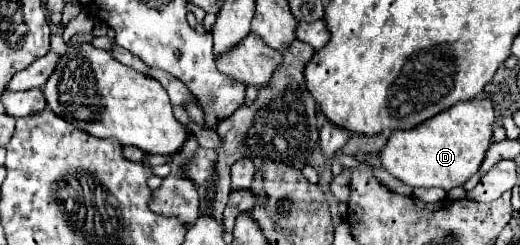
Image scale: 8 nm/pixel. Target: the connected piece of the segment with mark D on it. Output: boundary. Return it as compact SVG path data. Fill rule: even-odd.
M480 97L456 103L412 131L392 131L380 153L382 167L410 187L440 187L444 191L462 187L486 157L494 121L496 115L490 99Z

